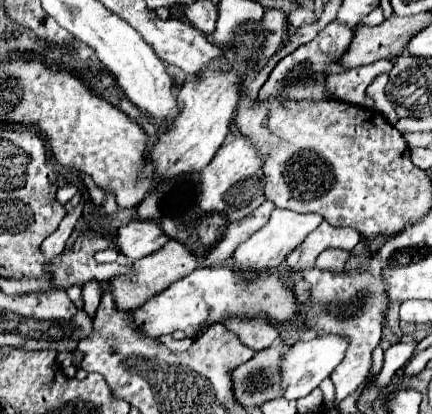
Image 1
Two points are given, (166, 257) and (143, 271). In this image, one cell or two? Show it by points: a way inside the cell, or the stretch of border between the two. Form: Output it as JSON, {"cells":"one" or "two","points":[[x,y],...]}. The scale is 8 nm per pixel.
{"cells":"one","points":[[154,262]]}

